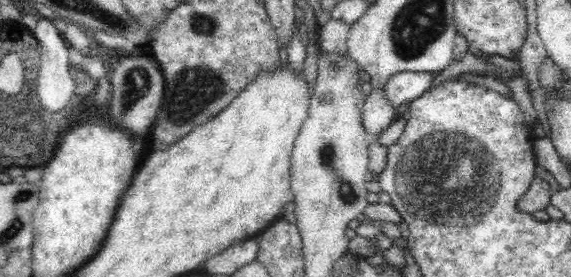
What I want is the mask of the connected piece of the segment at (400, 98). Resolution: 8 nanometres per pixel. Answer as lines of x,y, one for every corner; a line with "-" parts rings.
398,72
386,82
388,101
398,107
406,101
420,98
436,82
431,79
430,72

